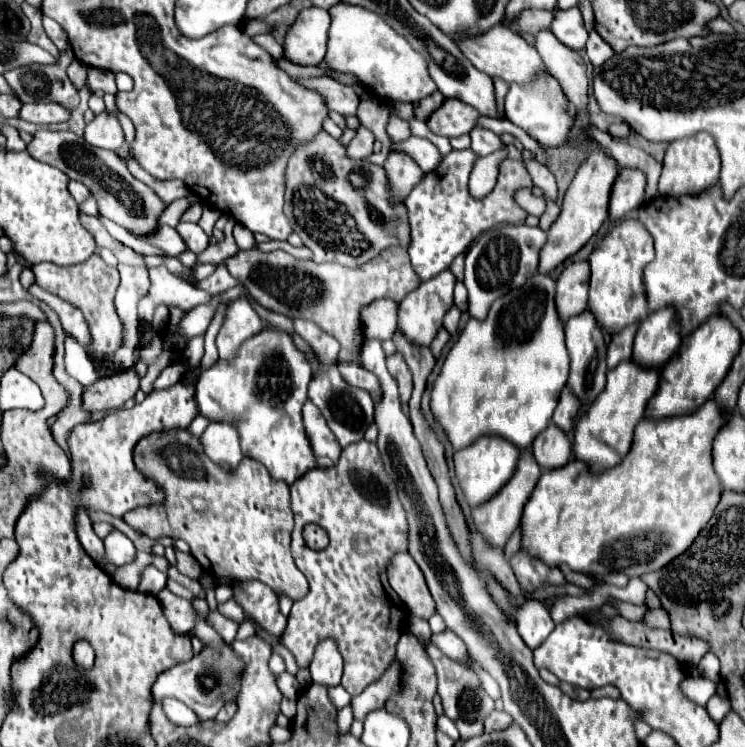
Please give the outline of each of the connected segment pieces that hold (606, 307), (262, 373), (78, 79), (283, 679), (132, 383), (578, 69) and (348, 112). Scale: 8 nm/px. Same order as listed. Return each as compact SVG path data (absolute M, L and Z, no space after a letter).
M637 218L621 220L611 232L605 234L599 248L591 252L591 284L589 284L589 308L595 312L595 320L609 334L625 328L635 320L647 316L647 300L643 290L643 268L655 258L653 238Z
M265 328L253 338L249 338L241 350L239 358L235 360L217 360L209 370L199 376L195 384L195 402L199 408L199 414L213 422L225 422L237 428L243 456L259 460L273 478L285 480L287 484L295 482L307 468L315 468L313 452L307 440L307 434L303 430L301 420L301 406L307 400L307 384L311 380L311 366L307 364L303 352L295 346L291 336L283 330Z
M73 60L71 66L67 68L67 74L69 74L71 82L75 84L75 88L79 90L85 84L85 80L87 80L87 66L83 62L79 64L79 60Z
M283 672L277 676L277 686L281 690L281 694L287 698L287 700L297 700L299 698L299 692L301 692L301 684L297 682L297 678L289 672Z
M135 368L123 370L119 374L101 378L99 382L83 388L83 408L87 412L99 412L99 410L117 410L127 400L135 396L139 390L139 376Z
M543 28L535 34L535 50L547 64L549 72L561 82L561 88L569 98L569 102L573 102L577 110L583 112L587 106L589 80L587 68L579 58L579 54L561 44L555 38L555 34L549 32L549 28Z
M311 78L311 80L299 80L301 84L305 84L307 88L315 88L319 92L323 92L323 96L327 96L327 106L343 116L355 116L357 108L361 104L359 94L349 88L343 86L339 82L335 82L333 78Z

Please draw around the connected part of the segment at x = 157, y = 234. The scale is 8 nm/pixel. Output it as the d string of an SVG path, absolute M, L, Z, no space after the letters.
M157 226L155 232L149 232L149 234L137 236L137 238L151 244L151 246L155 246L155 248L159 248L159 250L163 250L169 256L177 256L183 250L187 250L181 236L177 234L177 230L169 228L169 226Z

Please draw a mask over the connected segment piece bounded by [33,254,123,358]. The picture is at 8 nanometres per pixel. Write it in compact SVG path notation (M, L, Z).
M93 254L89 260L81 262L81 264L73 264L73 266L57 266L51 262L43 262L43 264L35 264L33 266L33 274L37 284L67 300L69 304L73 304L75 308L79 308L89 324L89 332L91 332L91 352L93 356L107 356L109 352L117 352L123 346L123 322L117 314L115 308L115 292L120 283L120 275L117 268L109 266L103 262L101 256Z

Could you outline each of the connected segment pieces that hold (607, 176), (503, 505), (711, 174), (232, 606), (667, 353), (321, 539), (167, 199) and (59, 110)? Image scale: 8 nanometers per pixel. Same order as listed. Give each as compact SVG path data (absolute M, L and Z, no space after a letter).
M593 152L577 170L575 178L571 180L563 204L561 214L547 230L547 242L543 244L539 252L539 274L551 274L559 264L563 264L569 256L579 252L589 238L601 228L601 224L607 220L607 204L611 194L611 184L617 176L617 162L601 152Z
M521 450L521 458L519 458L519 472L515 472L515 476L507 482L507 486L503 488L503 492L499 492L499 496L495 496L495 500L489 500L487 504L475 508L471 512L473 516L473 524L477 528L477 532L481 532L481 536L491 544L491 546L505 546L507 540L511 538L511 534L517 530L519 520L521 520L521 510L523 504L527 502L537 478L541 474L539 464L535 462L535 458L531 456L531 450L523 452Z
M705 132L699 136L693 136L693 138L685 138L685 140L673 140L665 152L663 172L659 178L659 192L663 196L703 194L719 182L719 168L721 168L719 152L717 152L711 136L707 136Z
M233 598L227 600L225 604L221 604L221 606L219 606L219 612L221 612L223 616L235 620L235 622L243 622L243 620L245 620L245 618L243 618L243 610L237 606L237 602L235 602Z
M673 308L653 312L639 324L633 342L633 360L645 368L657 368L679 348L679 322Z
M307 524L303 528L303 538L305 538L309 548L317 548L317 550L323 550L329 544L327 532L321 526L317 526L317 524Z
M133 158L127 160L127 166L129 166L129 172L131 172L137 180L143 180L149 188L153 188L165 204L171 204L173 200L179 200L179 198L189 196L189 188L187 188L185 182L181 182L181 180L165 180L165 182L163 182L163 180L157 180L157 178L153 178L149 172L145 172Z
M23 104L19 110L19 118L33 124L53 124L53 122L65 122L69 118L69 110L59 104Z

